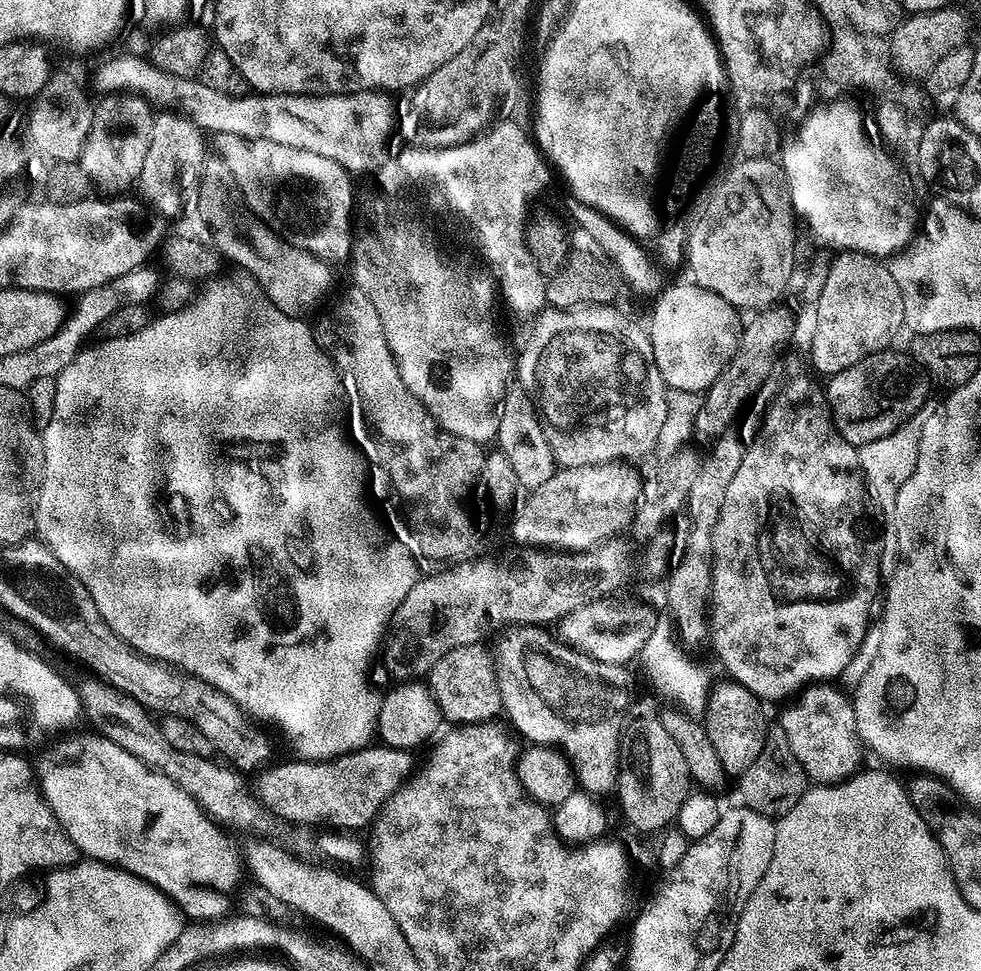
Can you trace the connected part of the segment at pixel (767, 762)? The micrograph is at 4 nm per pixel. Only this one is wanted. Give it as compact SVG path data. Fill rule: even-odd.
M772 726L772 729L767 729L766 736L758 758L754 758L752 765L738 777L740 796L744 799L741 800L743 807L763 816L779 818L804 797L810 787L810 781L798 758L794 758L790 746L784 741L784 731L778 726Z

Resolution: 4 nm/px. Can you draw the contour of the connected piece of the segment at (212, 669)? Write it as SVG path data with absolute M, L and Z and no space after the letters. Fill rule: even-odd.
M217 279L209 283L209 288L199 293L194 301L196 316L189 314L176 314L171 317L172 324L157 322L146 326L146 330L138 330L129 336L115 336L106 338L101 344L85 347L73 361L70 362L59 376L56 377L56 393L54 394L54 414L50 422L42 429L44 438L44 469L38 485L38 491L34 496L36 509L35 535L54 554L54 558L68 571L69 576L76 577L90 598L94 606L98 608L98 614L110 626L114 634L121 636L131 648L149 656L152 660L163 660L188 672L191 676L202 678L210 686L214 686L222 694L226 694L238 707L244 709L249 717L264 720L274 720L284 726L288 732L293 732L296 740L302 748L301 755L315 762L317 760L331 760L334 756L345 756L348 752L357 752L359 748L369 747L376 729L376 719L380 713L381 695L370 694L366 690L364 674L368 660L372 656L372 650L379 647L381 638L385 635L388 620L398 610L402 598L410 594L410 590L416 585L418 571L416 572L417 557L408 553L407 547L396 540L384 540L384 532L376 521L374 513L368 509L364 501L364 456L348 441L348 428L344 425L344 384L342 373L328 353L316 344L316 338L311 327L308 328L303 319L287 316L274 306L274 302L263 292L255 280L222 280Z

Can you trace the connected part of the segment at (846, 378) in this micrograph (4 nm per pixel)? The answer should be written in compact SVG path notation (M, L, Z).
M896 350L875 352L873 356L862 358L862 362L846 366L846 370L838 370L838 374L827 377L826 395L828 408L832 412L832 425L839 430L846 442L859 446L874 442L878 438L886 438L894 430L901 428L910 417L921 411L920 407L928 400L930 380L927 375L919 371L912 372L913 365L909 357L904 356L899 356Z

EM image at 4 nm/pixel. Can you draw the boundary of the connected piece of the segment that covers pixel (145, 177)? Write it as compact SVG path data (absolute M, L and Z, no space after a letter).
M172 110L161 112L164 113L161 116L159 113L152 122L152 132L148 135L148 149L146 150L146 158L142 162L138 185L140 184L141 192L139 192L139 195L161 216L171 218L171 216L178 215L183 208L191 209L199 198L203 164L204 160L210 155L210 148L207 143L204 145L205 133L187 115L177 114Z

